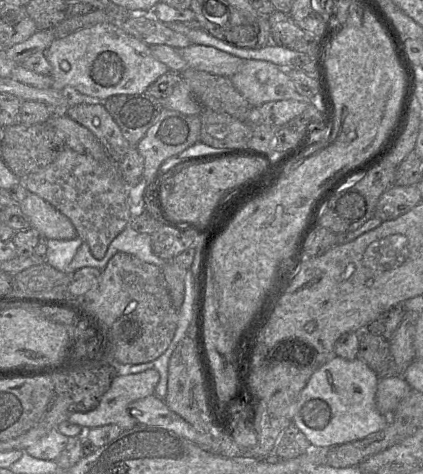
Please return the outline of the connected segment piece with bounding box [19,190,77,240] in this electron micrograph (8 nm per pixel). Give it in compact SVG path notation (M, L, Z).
M27 190L27 196L19 205L30 227L35 228L43 238L69 240L77 236L69 218L37 194Z

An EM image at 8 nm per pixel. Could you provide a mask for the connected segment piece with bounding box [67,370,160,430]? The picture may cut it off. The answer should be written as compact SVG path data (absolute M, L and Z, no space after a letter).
M155 370L117 376L101 397L97 408L89 412L70 413L67 420L84 430L105 425L117 425L122 430L132 429L138 423L130 415L129 405L153 395L159 379L159 373Z

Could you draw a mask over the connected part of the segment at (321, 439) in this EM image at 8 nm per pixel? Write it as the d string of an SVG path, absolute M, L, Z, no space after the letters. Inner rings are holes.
M332 358L316 370L301 391L292 424L307 438L312 448L335 447L364 439L384 429L389 417L379 412L376 392L379 376L365 362L356 358Z

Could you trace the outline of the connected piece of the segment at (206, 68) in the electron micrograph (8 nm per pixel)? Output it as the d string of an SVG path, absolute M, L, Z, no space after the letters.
M191 44L177 49L188 68L230 78L237 73L244 60L214 47Z

